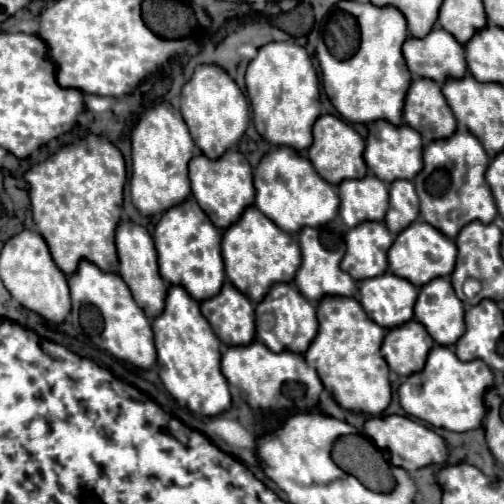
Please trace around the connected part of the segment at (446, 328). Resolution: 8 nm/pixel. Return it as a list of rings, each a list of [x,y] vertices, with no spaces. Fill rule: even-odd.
[[[438,277],[420,289],[420,295],[414,307],[414,319],[428,329],[430,337],[438,345],[454,345],[464,333],[464,303],[456,297],[452,283],[444,277]]]

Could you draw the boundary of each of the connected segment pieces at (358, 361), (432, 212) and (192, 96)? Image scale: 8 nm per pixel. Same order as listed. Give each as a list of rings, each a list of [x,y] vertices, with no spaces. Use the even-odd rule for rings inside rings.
[[[324,297],[318,303],[318,321],[318,335],[304,357],[308,365],[316,369],[328,393],[348,411],[370,417],[384,413],[392,401],[392,387],[388,381],[390,369],[380,353],[386,329],[368,319],[362,305],[352,297]]]
[[[458,129],[452,137],[444,141],[434,141],[424,147],[424,169],[412,179],[416,193],[420,197],[420,217],[446,237],[454,239],[464,225],[478,219],[492,223],[498,215],[492,193],[484,181],[484,173],[490,165],[490,159],[466,129]]]
[[[216,65],[196,67],[192,79],[182,87],[180,111],[182,111],[182,117],[190,129],[190,135],[194,139],[196,147],[208,159],[218,159],[228,149],[236,147],[250,121],[248,101],[246,101],[244,93],[230,79],[230,75]]]

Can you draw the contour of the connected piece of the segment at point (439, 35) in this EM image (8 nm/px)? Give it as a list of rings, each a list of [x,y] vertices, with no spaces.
[[[434,27],[424,39],[414,39],[414,37],[406,39],[402,53],[404,53],[406,65],[408,65],[413,80],[418,78],[432,79],[442,85],[446,79],[466,75],[464,47],[450,33],[444,33],[444,29],[440,29],[440,27]]]

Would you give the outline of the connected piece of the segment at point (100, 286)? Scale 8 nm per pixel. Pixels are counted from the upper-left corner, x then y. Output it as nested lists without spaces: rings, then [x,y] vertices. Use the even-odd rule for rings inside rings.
[[[82,261],[78,265],[78,271],[68,277],[68,285],[72,293],[72,305],[78,307],[80,325],[96,347],[140,369],[150,369],[156,363],[152,323],[136,305],[128,285],[124,285],[120,275],[104,273],[94,263]]]

